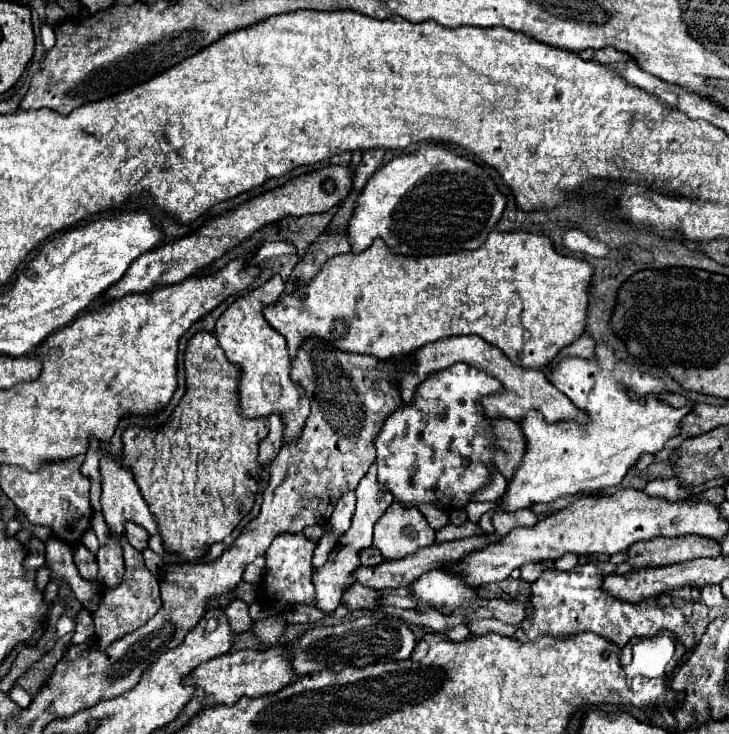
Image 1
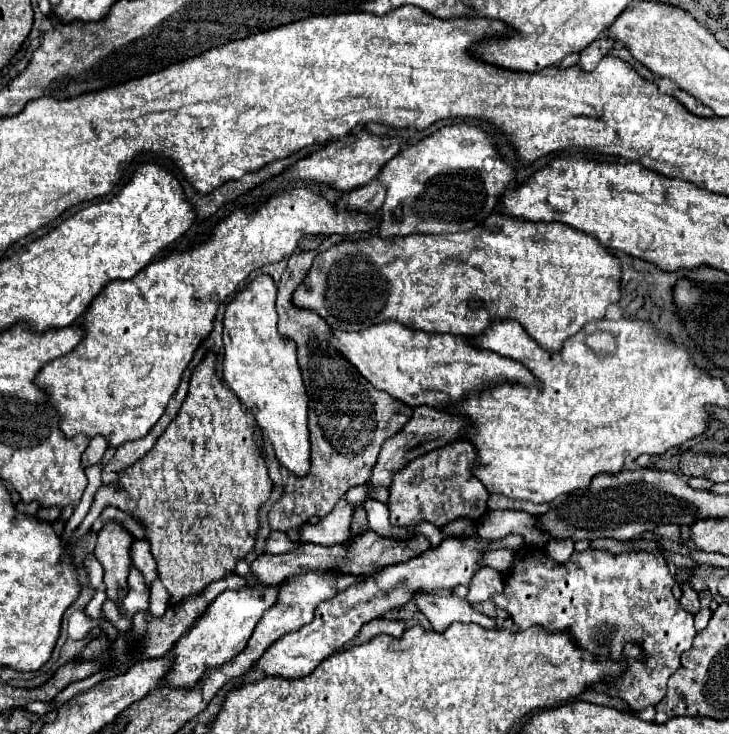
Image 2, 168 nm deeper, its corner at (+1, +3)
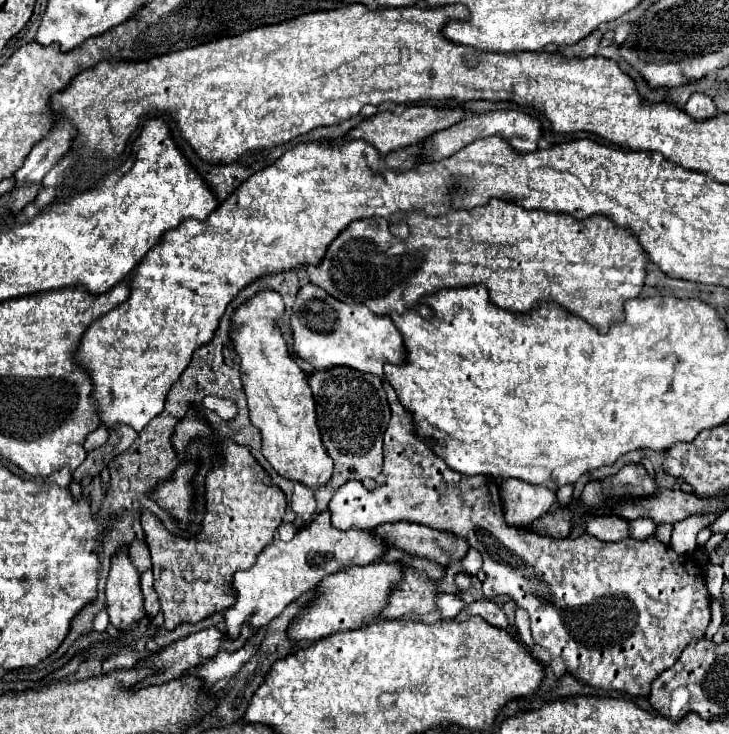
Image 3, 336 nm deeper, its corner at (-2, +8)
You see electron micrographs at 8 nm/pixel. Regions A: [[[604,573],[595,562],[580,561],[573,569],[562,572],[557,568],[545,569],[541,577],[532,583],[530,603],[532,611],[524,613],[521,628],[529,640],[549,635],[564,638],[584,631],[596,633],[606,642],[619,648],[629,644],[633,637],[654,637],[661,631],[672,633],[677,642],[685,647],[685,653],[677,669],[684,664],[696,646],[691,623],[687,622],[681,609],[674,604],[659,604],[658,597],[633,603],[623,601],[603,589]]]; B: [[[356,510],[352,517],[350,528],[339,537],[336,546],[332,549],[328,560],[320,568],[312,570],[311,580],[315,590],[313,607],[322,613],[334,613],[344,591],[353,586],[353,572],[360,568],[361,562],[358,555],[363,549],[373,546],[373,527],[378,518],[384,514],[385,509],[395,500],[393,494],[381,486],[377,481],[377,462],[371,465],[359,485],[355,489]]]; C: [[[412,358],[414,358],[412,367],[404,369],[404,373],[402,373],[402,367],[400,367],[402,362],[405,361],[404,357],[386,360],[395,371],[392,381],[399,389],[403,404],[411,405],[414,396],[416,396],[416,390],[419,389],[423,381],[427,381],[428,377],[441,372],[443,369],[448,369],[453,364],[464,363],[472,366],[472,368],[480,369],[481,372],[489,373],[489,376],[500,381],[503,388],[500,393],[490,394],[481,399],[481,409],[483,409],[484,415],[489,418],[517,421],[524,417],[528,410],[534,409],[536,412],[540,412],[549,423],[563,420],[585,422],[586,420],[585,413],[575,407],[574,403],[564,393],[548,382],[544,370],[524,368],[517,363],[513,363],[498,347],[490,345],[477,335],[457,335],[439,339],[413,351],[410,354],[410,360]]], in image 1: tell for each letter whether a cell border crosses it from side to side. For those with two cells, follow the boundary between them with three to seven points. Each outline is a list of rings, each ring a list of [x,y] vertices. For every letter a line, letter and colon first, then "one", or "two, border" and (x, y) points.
A: one
B: one
C: one

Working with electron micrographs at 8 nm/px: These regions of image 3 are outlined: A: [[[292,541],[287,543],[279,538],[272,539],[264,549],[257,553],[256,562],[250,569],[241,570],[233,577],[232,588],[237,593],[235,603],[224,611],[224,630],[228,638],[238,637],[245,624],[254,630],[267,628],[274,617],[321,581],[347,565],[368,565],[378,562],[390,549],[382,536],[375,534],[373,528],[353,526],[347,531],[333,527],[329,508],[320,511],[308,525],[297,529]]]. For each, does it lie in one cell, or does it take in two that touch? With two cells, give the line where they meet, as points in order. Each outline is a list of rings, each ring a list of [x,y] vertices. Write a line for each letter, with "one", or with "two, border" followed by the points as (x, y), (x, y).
A: one

